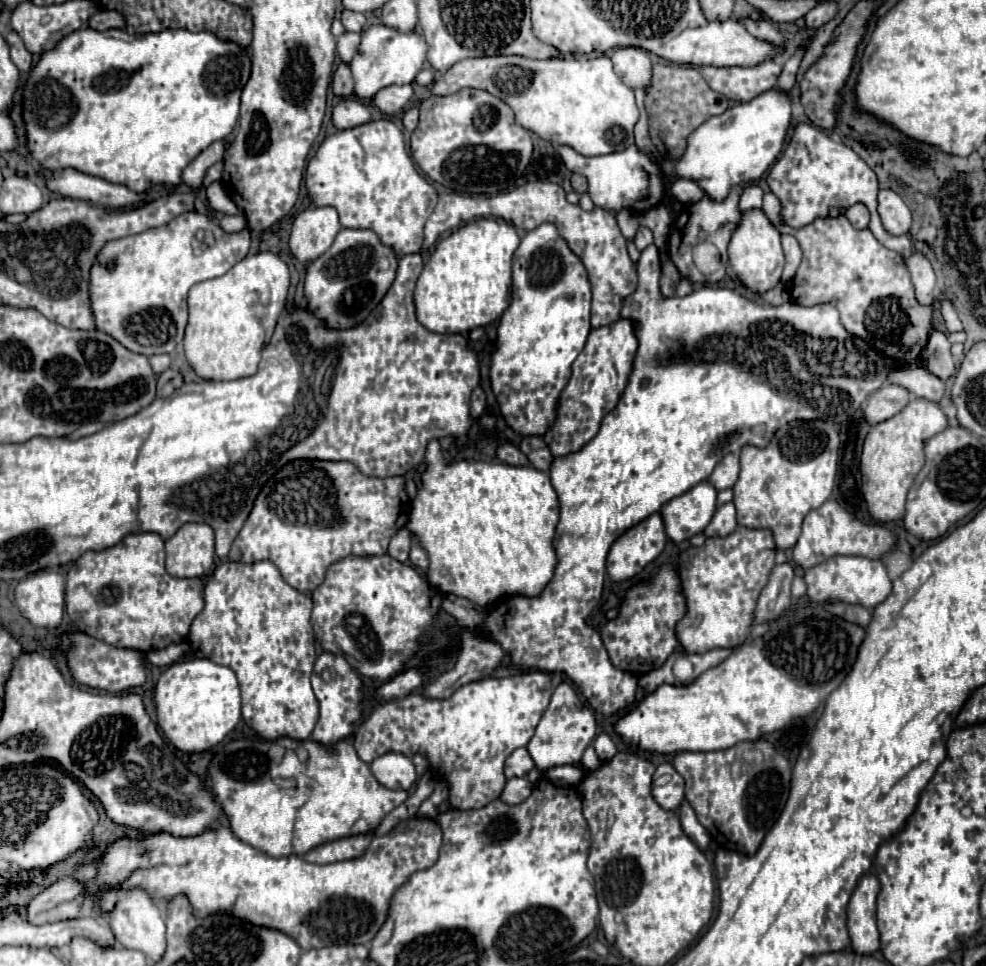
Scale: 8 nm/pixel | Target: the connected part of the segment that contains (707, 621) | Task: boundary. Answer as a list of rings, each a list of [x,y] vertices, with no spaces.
[[[737,527],[727,537],[709,537],[701,547],[689,547],[677,559],[687,597],[687,615],[677,623],[677,639],[687,653],[707,653],[717,647],[739,647],[749,639],[757,597],[775,565],[775,543],[767,529]]]

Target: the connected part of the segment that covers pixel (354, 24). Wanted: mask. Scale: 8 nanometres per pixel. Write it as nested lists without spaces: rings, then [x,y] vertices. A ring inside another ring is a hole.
[[[345,9],[343,15],[341,15],[341,21],[343,21],[343,25],[345,25],[347,31],[359,33],[359,31],[363,31],[365,15],[363,15],[363,13],[355,13],[355,11],[347,11],[347,9]]]

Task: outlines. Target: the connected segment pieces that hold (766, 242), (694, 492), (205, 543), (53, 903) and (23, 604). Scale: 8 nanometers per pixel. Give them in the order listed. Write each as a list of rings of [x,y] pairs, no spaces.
[[[749,209],[741,213],[741,221],[729,241],[729,265],[733,273],[745,283],[753,293],[765,293],[775,287],[783,273],[785,255],[781,249],[781,233],[767,219],[763,209]]]
[[[703,481],[661,507],[665,531],[675,543],[687,541],[705,531],[715,509],[717,491],[709,485],[709,481]]]
[[[185,523],[165,541],[167,573],[173,577],[203,577],[215,561],[213,529],[207,523]]]
[[[73,877],[59,879],[43,893],[33,897],[27,905],[27,921],[31,925],[57,923],[65,919],[75,919],[81,913],[85,901],[85,889]]]
[[[37,571],[15,587],[15,603],[37,627],[55,629],[63,617],[65,579],[55,571]]]

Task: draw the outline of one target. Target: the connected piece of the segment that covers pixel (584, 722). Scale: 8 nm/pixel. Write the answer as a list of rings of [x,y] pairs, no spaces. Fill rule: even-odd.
[[[561,683],[555,689],[545,715],[541,717],[533,739],[527,743],[527,751],[533,757],[539,771],[547,771],[557,765],[573,765],[573,767],[581,769],[583,751],[595,739],[595,731],[597,731],[597,727],[595,727],[593,711],[583,701],[579,701],[577,693],[567,683]]]

